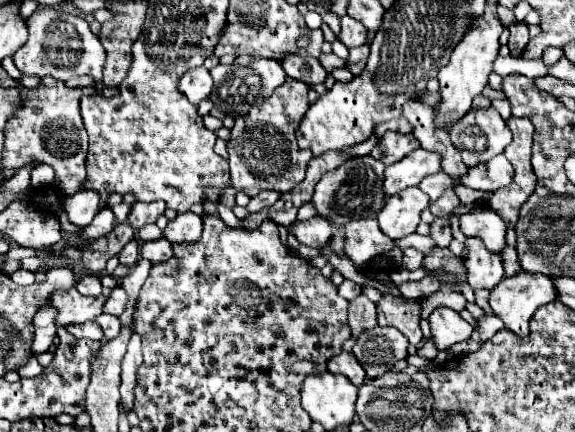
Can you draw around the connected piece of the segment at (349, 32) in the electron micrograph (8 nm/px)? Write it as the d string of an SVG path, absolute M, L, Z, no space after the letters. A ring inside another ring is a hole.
M342 16L340 22L342 22L342 30L340 30L338 38L340 38L348 48L352 48L352 46L362 46L362 44L368 42L368 40L366 40L368 30L364 28L362 22L358 22L358 20L350 18L350 16Z

